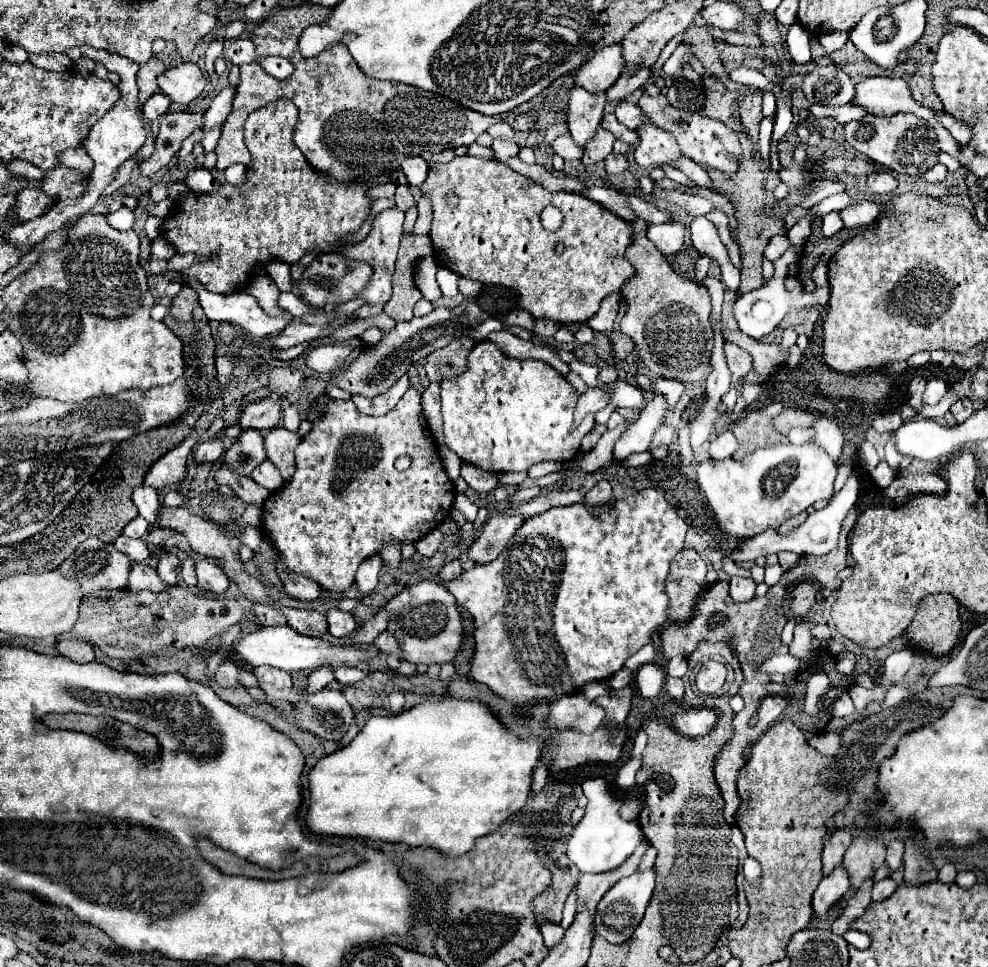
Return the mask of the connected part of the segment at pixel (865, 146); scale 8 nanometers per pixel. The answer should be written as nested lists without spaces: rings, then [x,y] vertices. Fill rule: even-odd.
[[[897,113],[891,117],[867,115],[859,121],[849,121],[843,127],[843,133],[845,143],[851,149],[867,155],[869,159],[885,165],[895,173],[923,175],[937,163],[939,157],[939,143],[937,137],[929,137],[929,123],[921,117],[915,117],[913,113]]]

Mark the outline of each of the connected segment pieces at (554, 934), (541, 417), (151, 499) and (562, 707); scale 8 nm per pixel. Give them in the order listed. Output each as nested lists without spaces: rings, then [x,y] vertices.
[[[543,921],[541,925],[541,933],[545,939],[545,945],[551,949],[553,945],[557,945],[557,941],[563,937],[563,927],[559,923],[551,923],[551,921]]]
[[[479,341],[469,355],[467,371],[453,379],[441,381],[441,411],[447,447],[455,451],[461,461],[493,473],[527,471],[531,465],[541,461],[565,463],[577,455],[581,439],[595,425],[593,415],[587,415],[581,421],[575,419],[577,399],[579,393],[551,365],[535,359],[519,361],[507,357],[491,341]]]
[[[143,485],[143,487],[133,491],[133,501],[139,509],[139,515],[149,521],[149,529],[157,529],[157,517],[159,517],[159,511],[161,511],[157,491]]]
[[[565,695],[549,705],[551,705],[551,715],[547,725],[547,735],[551,729],[581,729],[581,727],[582,732],[591,734],[605,717],[601,705],[587,701],[583,695]]]

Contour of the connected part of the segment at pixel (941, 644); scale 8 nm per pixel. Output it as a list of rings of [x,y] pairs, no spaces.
[[[949,594],[928,595],[907,627],[907,639],[931,655],[947,655],[959,640],[959,603]]]

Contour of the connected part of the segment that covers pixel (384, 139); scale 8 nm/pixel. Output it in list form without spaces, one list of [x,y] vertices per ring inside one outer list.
[[[303,3],[301,7],[275,9],[273,15],[265,17],[259,25],[253,27],[249,39],[255,43],[257,55],[283,55],[295,65],[295,71],[289,79],[281,81],[281,79],[267,75],[257,61],[253,61],[249,65],[241,65],[241,83],[237,87],[233,111],[223,125],[223,131],[221,131],[217,149],[215,149],[217,171],[223,173],[229,165],[235,165],[235,163],[243,163],[243,165],[251,163],[249,151],[247,151],[245,141],[243,141],[243,123],[249,117],[249,113],[265,107],[267,103],[271,103],[275,99],[289,99],[295,103],[295,107],[299,109],[299,119],[297,119],[295,131],[293,131],[295,145],[301,149],[307,163],[315,171],[329,175],[337,181],[349,181],[349,179],[369,181],[371,177],[389,177],[393,171],[401,169],[401,161],[405,157],[419,155],[421,151],[441,153],[441,151],[455,149],[461,145],[471,145],[481,133],[485,133],[493,123],[497,123],[497,117],[481,115],[477,111],[463,107],[457,101],[435,95],[431,91],[423,91],[423,89],[403,85],[403,83],[379,81],[379,79],[365,77],[361,73],[361,69],[357,67],[357,63],[353,61],[353,57],[349,55],[349,51],[345,49],[345,45],[331,45],[327,51],[319,53],[313,59],[301,57],[301,53],[297,49],[297,41],[299,41],[301,31],[307,25],[313,25],[315,21],[327,21],[327,17],[329,17],[329,7],[315,5],[315,3]]]

